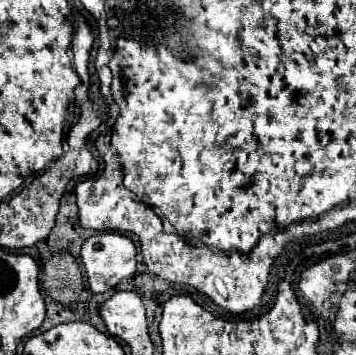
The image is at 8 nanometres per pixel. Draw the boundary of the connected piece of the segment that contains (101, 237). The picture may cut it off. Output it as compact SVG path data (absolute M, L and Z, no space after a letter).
M99 233L89 237L81 247L81 259L91 291L103 293L119 281L133 277L137 269L135 255L135 245L127 235Z

